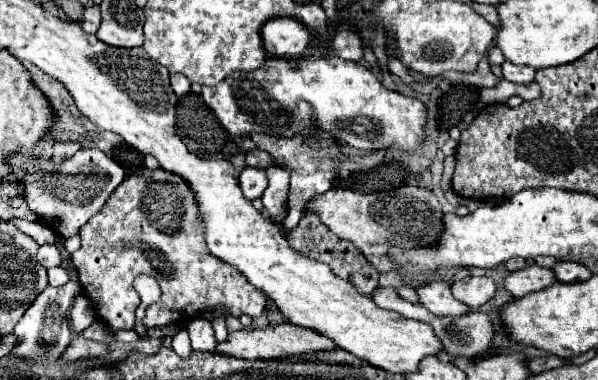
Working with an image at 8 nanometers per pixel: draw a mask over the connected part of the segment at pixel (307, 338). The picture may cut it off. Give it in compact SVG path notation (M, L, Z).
M276 324L276 326L258 328L258 330L230 332L226 342L220 342L216 346L216 354L244 358L244 360L270 360L270 358L284 358L284 356L292 356L292 354L320 352L320 350L330 350L330 348L336 348L334 342L310 328L298 328L292 324Z

